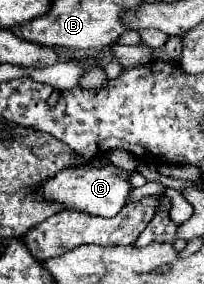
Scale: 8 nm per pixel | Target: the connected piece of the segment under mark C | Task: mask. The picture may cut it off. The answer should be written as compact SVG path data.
M115 165L73 167L73 169L59 171L51 181L45 181L45 185L41 187L41 195L49 197L49 201L63 203L67 209L85 211L85 213L99 215L99 217L113 217L129 201L129 195L133 189L133 185L131 185L133 173L135 171L127 171L127 169L121 169Z

